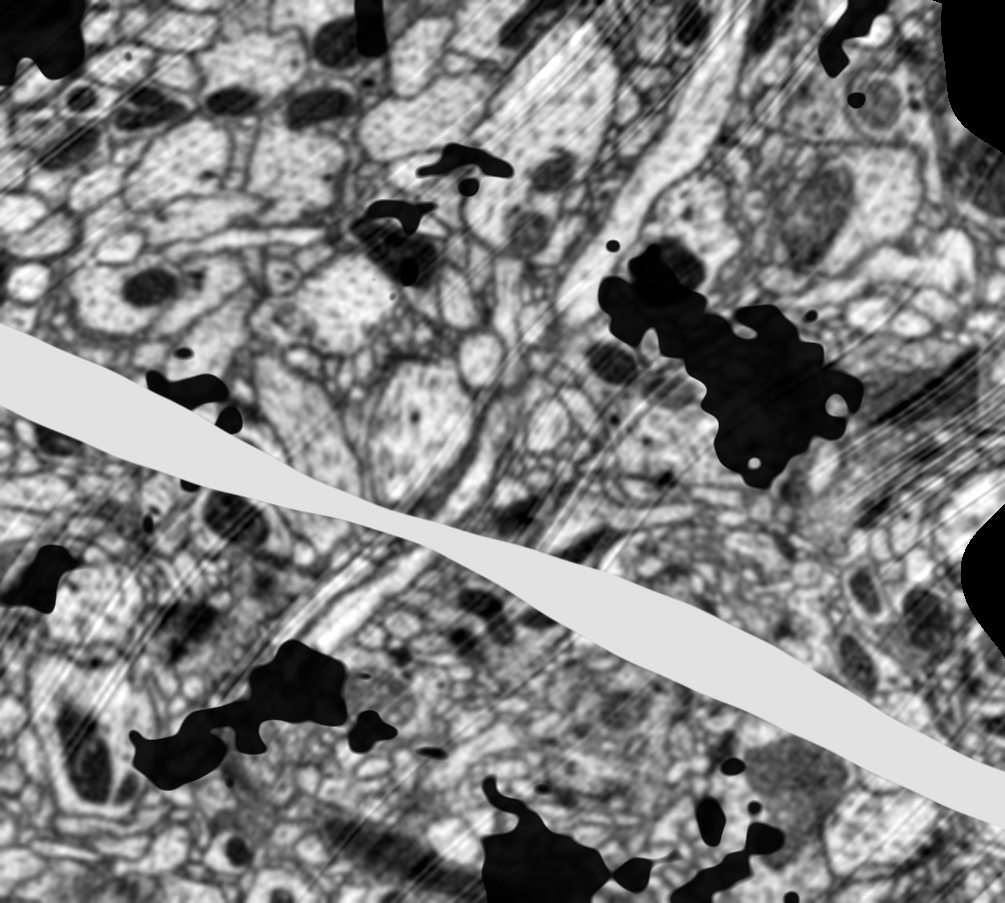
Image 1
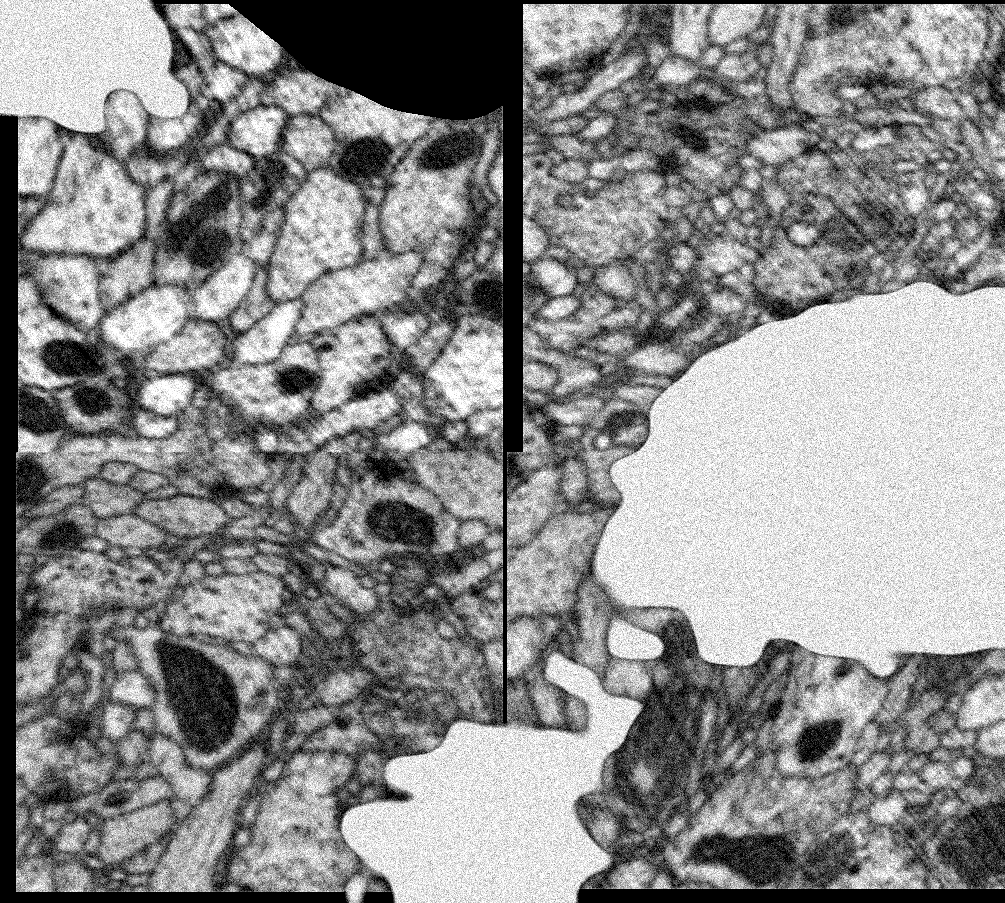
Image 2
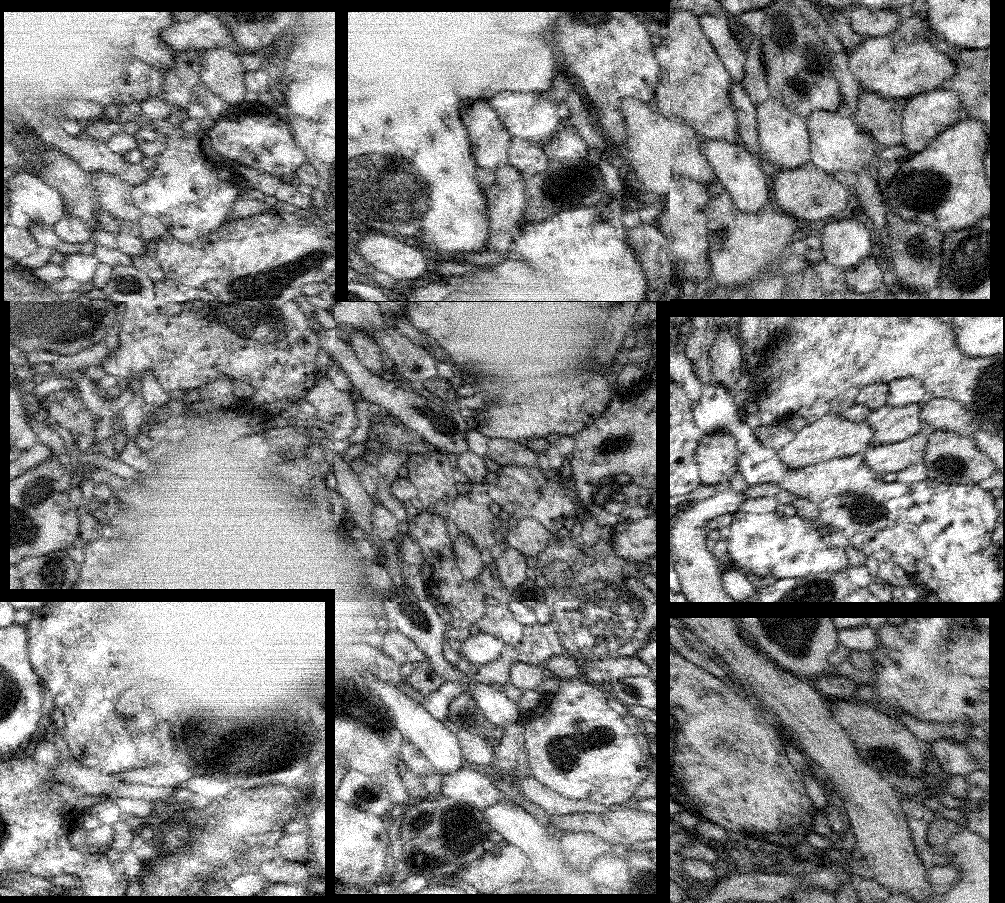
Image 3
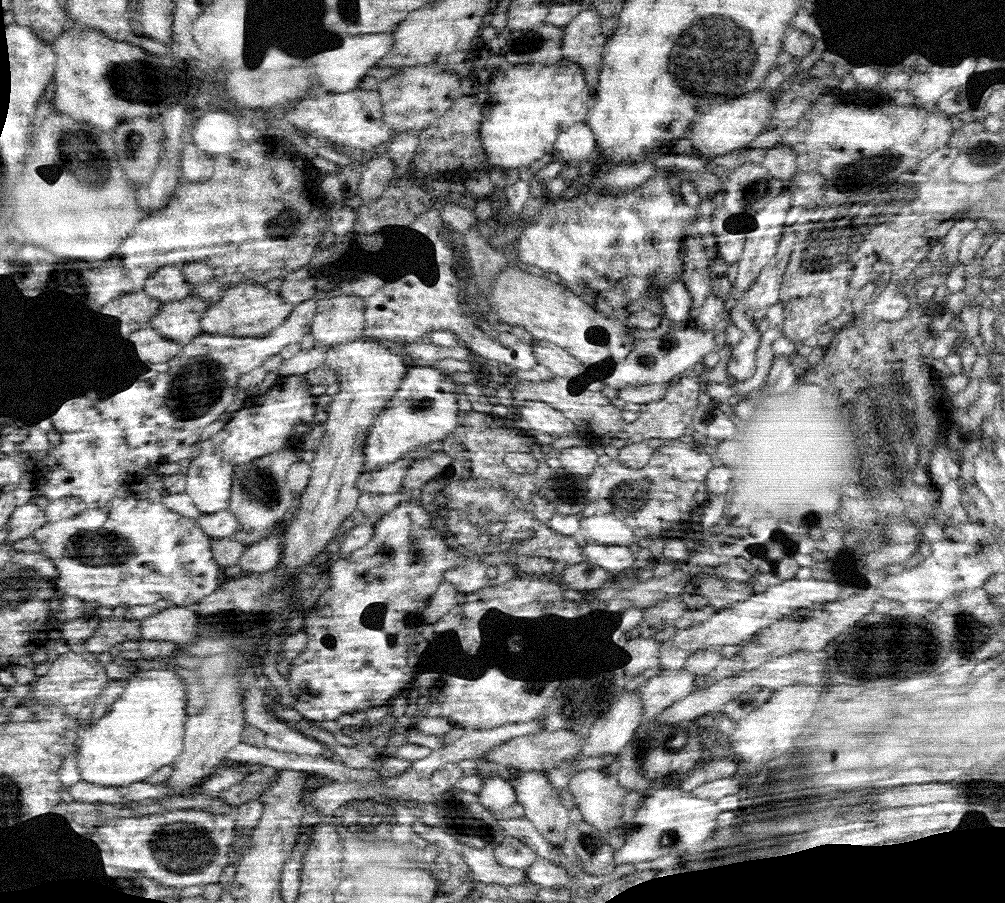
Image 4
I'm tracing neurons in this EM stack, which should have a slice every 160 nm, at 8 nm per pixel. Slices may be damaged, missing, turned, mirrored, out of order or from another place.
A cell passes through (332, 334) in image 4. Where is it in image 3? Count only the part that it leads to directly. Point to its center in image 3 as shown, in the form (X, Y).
(719, 462)

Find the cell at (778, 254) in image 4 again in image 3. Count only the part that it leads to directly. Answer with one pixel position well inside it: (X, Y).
(334, 342)

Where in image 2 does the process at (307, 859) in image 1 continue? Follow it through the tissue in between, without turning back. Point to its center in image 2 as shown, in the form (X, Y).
(541, 378)

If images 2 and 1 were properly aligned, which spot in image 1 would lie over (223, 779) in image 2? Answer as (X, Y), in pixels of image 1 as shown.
(104, 831)

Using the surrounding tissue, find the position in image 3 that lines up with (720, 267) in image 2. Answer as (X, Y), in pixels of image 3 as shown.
(388, 556)

